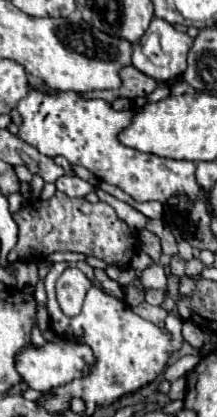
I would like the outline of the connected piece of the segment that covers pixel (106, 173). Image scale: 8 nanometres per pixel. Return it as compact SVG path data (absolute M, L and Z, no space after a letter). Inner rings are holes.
M29 91L29 95L19 101L17 111L23 117L23 123L19 125L19 137L25 143L35 145L47 157L63 155L71 165L89 169L99 181L123 189L135 201L165 203L175 193L185 193L191 199L197 197L199 187L195 181L195 163L141 153L137 149L123 147L117 141L119 131L131 123L133 111L115 111L107 101L87 101L75 91L63 91L57 95Z

